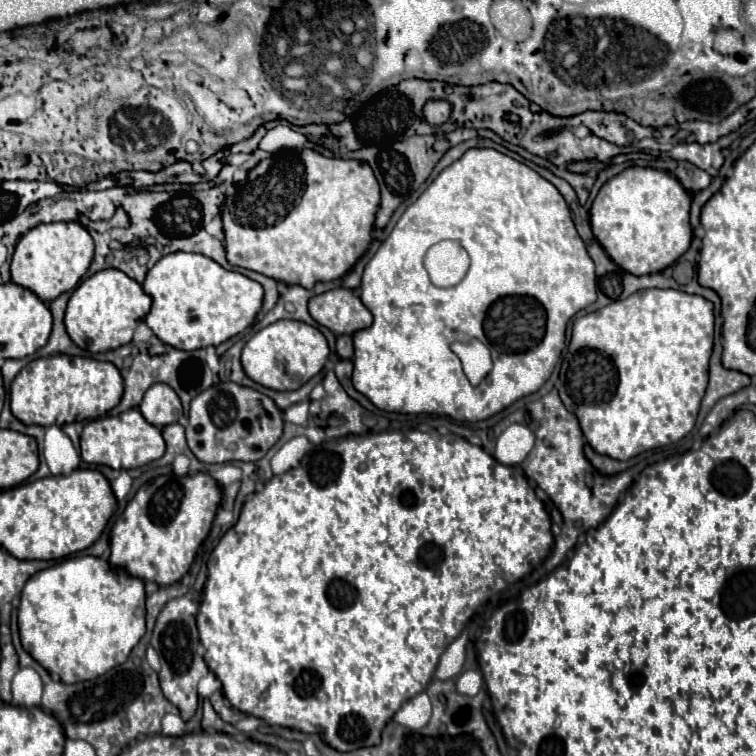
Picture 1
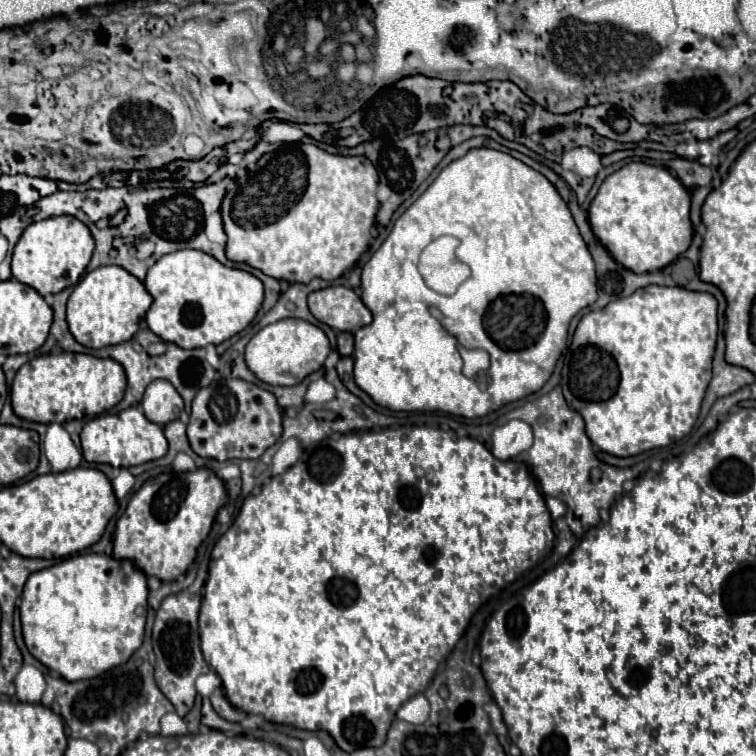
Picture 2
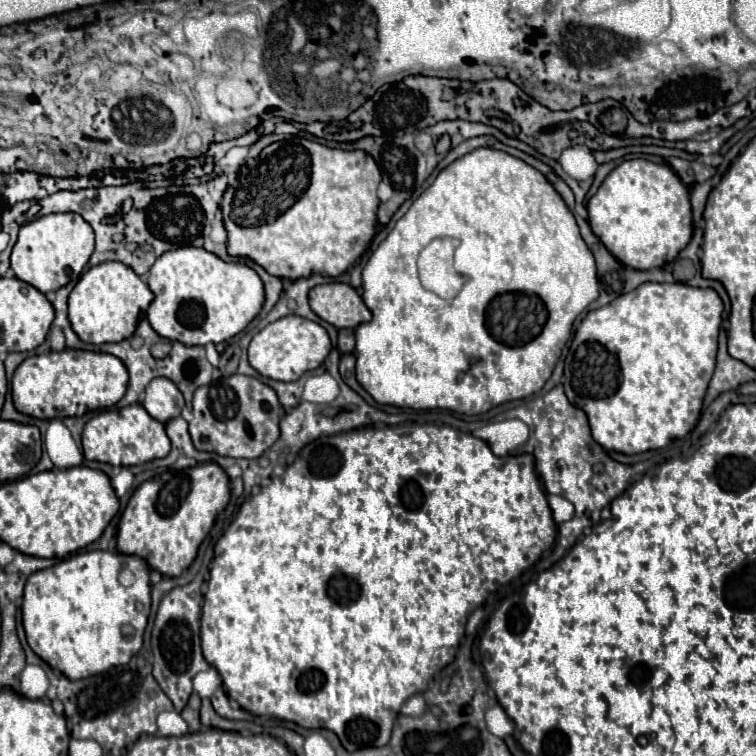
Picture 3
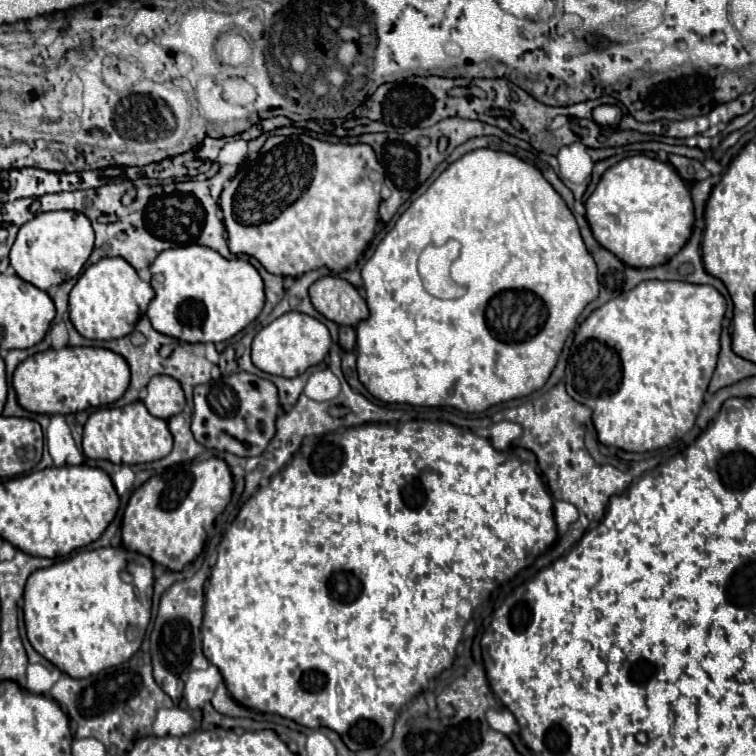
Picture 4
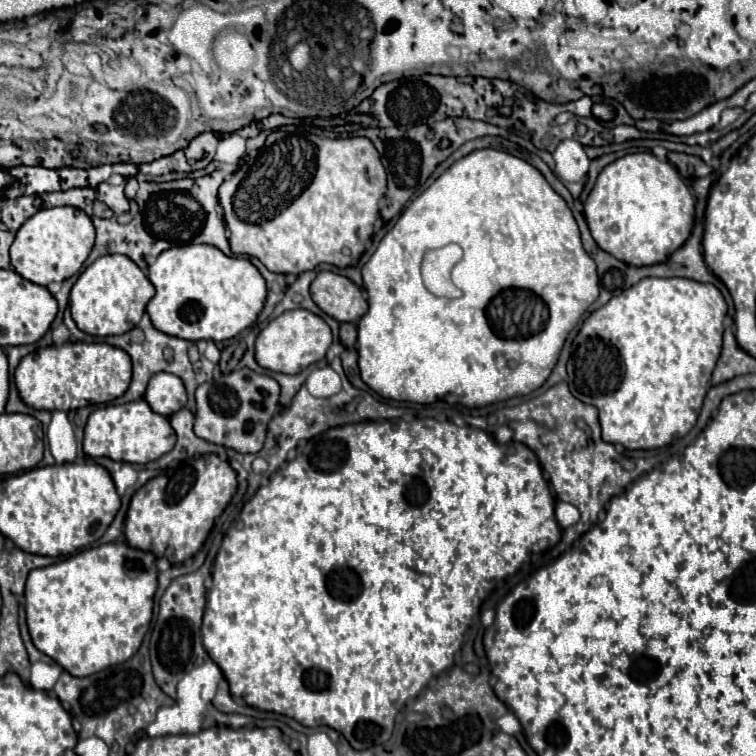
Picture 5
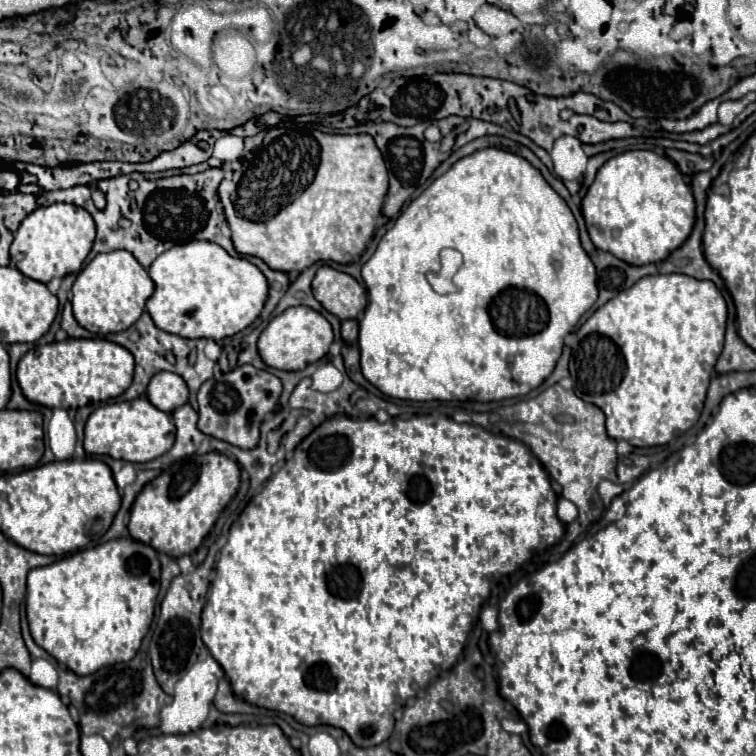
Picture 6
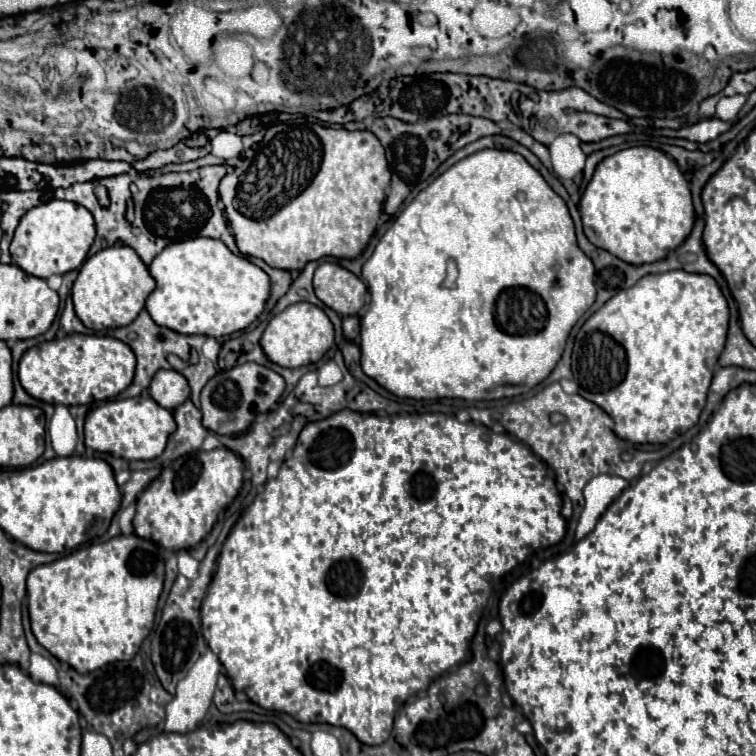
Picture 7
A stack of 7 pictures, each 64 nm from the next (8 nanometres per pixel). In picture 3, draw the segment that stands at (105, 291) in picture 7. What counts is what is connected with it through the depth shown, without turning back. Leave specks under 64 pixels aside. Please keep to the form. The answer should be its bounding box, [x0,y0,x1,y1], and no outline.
[68,262,154,346]

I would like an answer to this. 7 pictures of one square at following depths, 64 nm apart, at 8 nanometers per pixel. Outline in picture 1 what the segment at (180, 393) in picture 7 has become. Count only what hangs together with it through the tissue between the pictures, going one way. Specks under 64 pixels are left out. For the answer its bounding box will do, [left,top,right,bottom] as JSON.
[140,384,182,428]

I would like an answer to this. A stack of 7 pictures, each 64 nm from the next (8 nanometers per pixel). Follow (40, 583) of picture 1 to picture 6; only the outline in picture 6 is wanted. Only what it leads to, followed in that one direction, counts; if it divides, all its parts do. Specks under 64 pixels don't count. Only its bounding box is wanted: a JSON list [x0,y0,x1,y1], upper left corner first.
[26,538,160,676]

